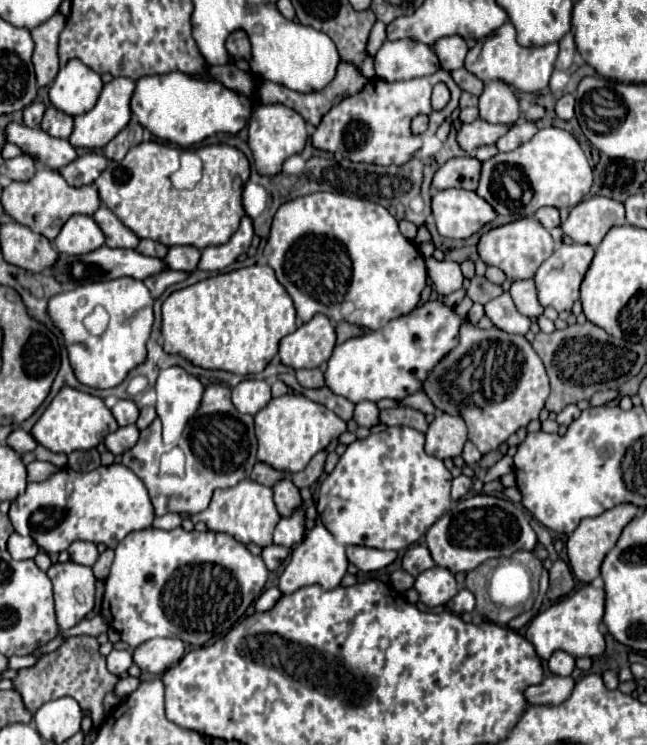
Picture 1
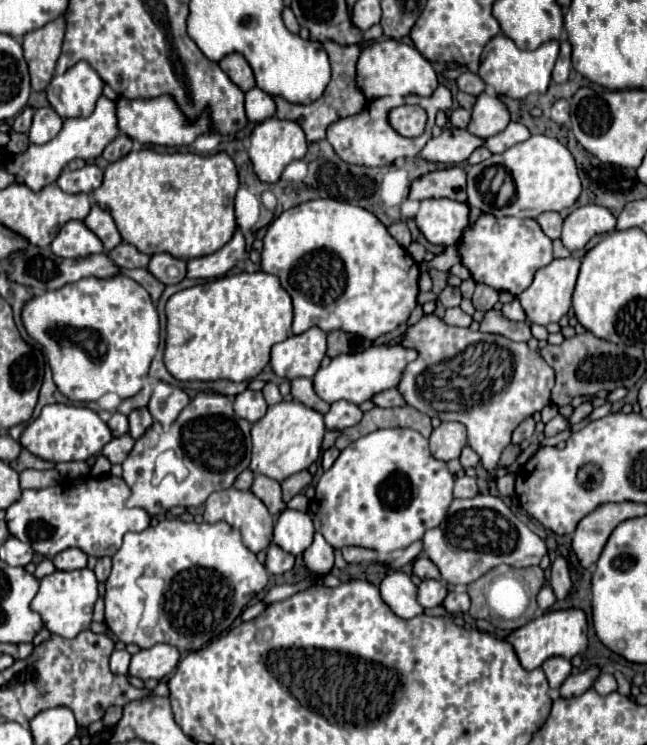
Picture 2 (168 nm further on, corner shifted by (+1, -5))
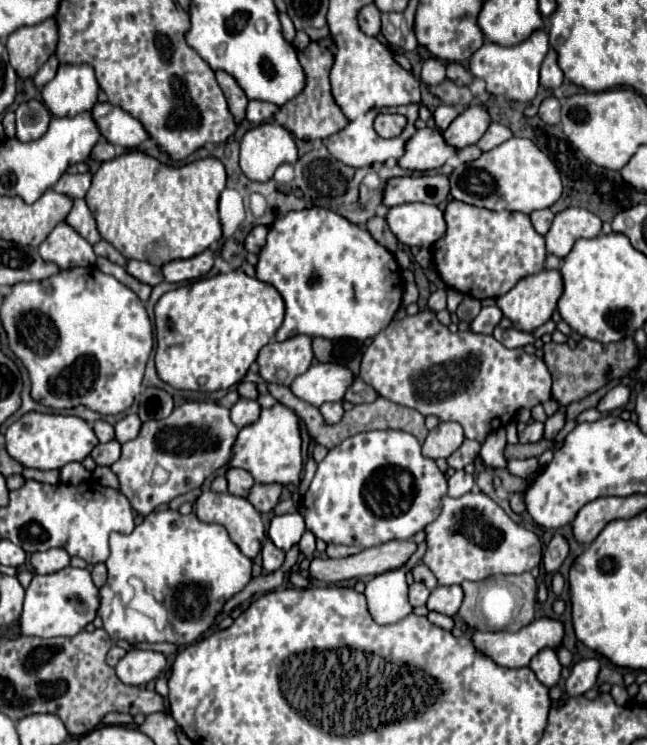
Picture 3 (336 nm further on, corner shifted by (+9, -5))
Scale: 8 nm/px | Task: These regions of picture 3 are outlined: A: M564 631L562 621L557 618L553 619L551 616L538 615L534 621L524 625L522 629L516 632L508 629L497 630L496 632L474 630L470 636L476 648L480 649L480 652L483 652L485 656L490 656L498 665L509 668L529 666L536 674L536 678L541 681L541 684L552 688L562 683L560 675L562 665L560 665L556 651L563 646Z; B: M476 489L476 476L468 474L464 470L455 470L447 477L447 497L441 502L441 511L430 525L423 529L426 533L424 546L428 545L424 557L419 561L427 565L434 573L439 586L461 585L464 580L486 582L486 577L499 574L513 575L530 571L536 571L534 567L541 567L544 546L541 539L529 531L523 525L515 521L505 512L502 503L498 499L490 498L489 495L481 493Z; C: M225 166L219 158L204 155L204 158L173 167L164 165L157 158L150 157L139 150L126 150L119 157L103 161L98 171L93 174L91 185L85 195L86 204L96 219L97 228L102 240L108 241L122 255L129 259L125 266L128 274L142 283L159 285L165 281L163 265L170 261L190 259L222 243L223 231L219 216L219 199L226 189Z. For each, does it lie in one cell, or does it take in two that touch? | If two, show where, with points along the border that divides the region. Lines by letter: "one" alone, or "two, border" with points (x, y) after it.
A: two, border (555, 651), (552, 648), (542, 648), (529, 661), (529, 665)
B: two, border (474, 490), (457, 497), (447, 496)
C: two, border (129, 260), (131, 258), (147, 260), (161, 267)

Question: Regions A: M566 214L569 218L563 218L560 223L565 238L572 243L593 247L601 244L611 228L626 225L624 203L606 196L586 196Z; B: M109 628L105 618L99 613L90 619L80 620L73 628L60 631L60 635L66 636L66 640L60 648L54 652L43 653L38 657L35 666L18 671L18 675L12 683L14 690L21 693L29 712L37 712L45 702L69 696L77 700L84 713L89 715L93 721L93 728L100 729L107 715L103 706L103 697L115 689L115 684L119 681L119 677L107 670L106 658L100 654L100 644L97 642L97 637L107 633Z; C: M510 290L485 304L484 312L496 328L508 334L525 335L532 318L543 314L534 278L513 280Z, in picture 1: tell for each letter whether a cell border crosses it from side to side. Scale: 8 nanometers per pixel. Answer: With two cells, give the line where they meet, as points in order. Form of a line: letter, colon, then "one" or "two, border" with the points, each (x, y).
A: one
B: two, border (66, 637), (88, 635), (96, 638)
C: two, border (509, 291), (514, 305), (530, 318)

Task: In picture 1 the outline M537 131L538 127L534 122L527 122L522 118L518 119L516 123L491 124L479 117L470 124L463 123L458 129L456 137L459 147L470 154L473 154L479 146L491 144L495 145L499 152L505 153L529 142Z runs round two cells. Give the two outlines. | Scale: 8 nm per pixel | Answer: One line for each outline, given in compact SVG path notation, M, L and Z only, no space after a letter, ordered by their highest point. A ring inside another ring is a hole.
M479 117L470 124L460 126L456 134L459 147L463 151L473 154L479 146L495 145L501 136L507 134L514 123L509 124L491 124Z
M522 118L518 119L514 126L507 131L507 134L501 136L500 140L497 140L495 147L499 149L499 152L511 152L515 148L521 147L521 144L529 142L535 134L537 134L538 127L534 122L527 122Z

